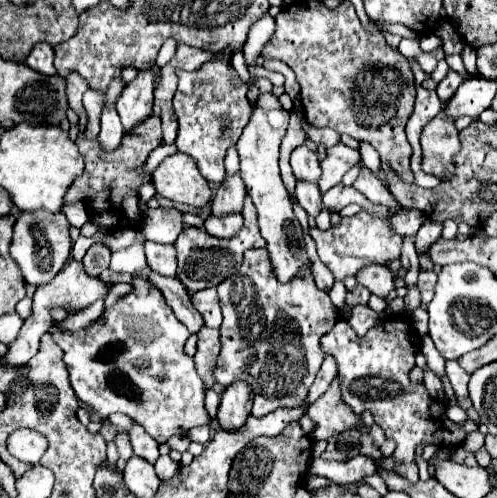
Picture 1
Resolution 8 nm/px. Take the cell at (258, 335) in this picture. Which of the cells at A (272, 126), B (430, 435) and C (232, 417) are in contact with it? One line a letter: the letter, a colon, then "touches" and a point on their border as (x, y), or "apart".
A: touches (275, 276)
B: touches (323, 336)
C: touches (251, 389)

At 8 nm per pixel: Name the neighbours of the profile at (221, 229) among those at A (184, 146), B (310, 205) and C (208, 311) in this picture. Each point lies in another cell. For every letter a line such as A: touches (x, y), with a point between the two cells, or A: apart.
A: apart
B: apart
C: apart

